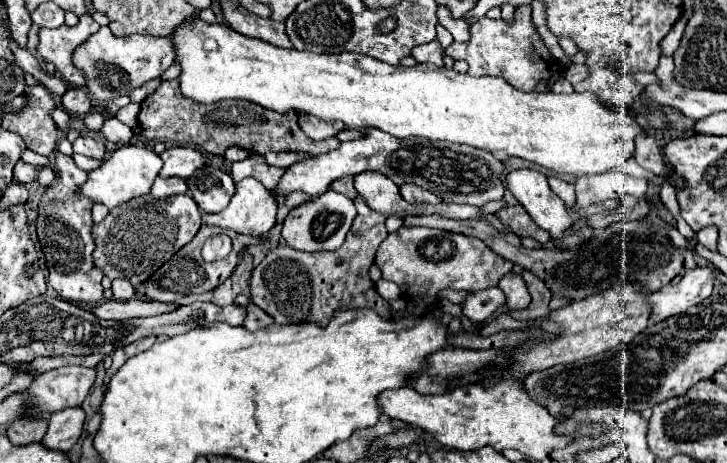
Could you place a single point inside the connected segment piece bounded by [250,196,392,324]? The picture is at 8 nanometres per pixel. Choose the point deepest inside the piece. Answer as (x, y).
(292, 286)

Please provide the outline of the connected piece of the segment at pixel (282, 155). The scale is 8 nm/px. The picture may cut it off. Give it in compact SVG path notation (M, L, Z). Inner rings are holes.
M272 152L272 154L266 154L264 158L266 158L266 162L268 162L270 166L288 168L288 166L292 166L294 162L300 162L300 160L308 158L308 156L312 156L312 154L308 154L308 152L304 152L304 154L296 154L296 152Z

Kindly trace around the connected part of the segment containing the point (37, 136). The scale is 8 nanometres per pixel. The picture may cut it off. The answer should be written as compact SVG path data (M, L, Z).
M42 84L30 86L24 92L28 96L28 106L20 110L20 114L4 114L2 126L22 136L26 148L50 156L58 142L56 124L50 116L54 110L54 100Z

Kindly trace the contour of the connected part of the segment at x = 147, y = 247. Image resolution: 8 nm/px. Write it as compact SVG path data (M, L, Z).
M152 194L138 196L112 208L100 224L92 226L92 236L96 240L92 252L94 264L110 280L126 278L134 288L138 288L196 236L200 224L200 208L196 208L196 202L188 194L170 198L154 198Z

